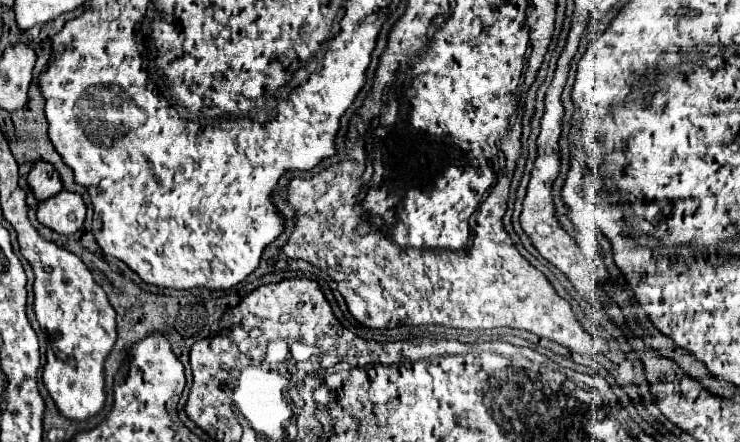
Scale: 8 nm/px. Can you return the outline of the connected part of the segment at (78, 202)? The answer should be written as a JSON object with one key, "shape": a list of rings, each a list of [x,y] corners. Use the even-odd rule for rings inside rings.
{"shape":[[[61,190],[59,194],[37,204],[37,220],[65,236],[75,234],[85,222],[85,202],[79,194]]]}

